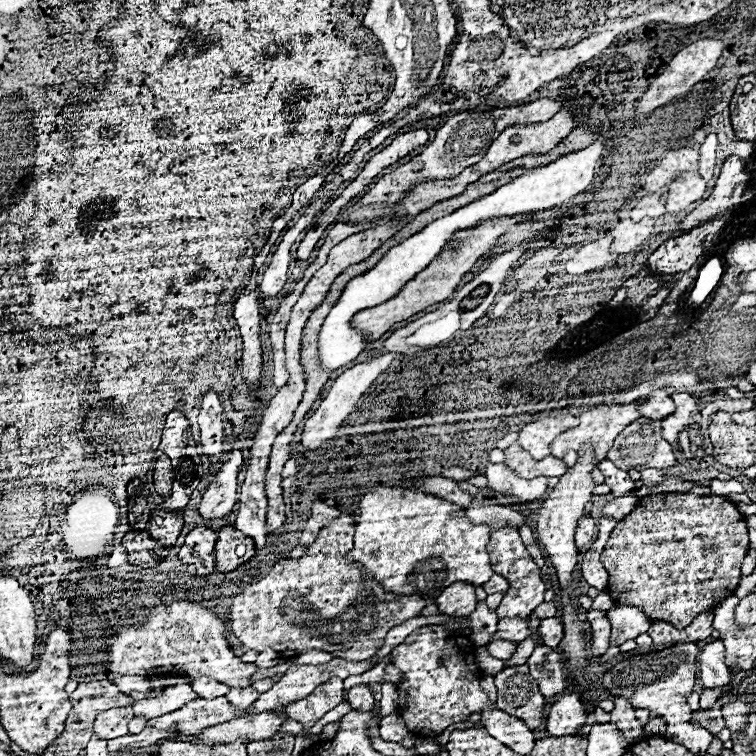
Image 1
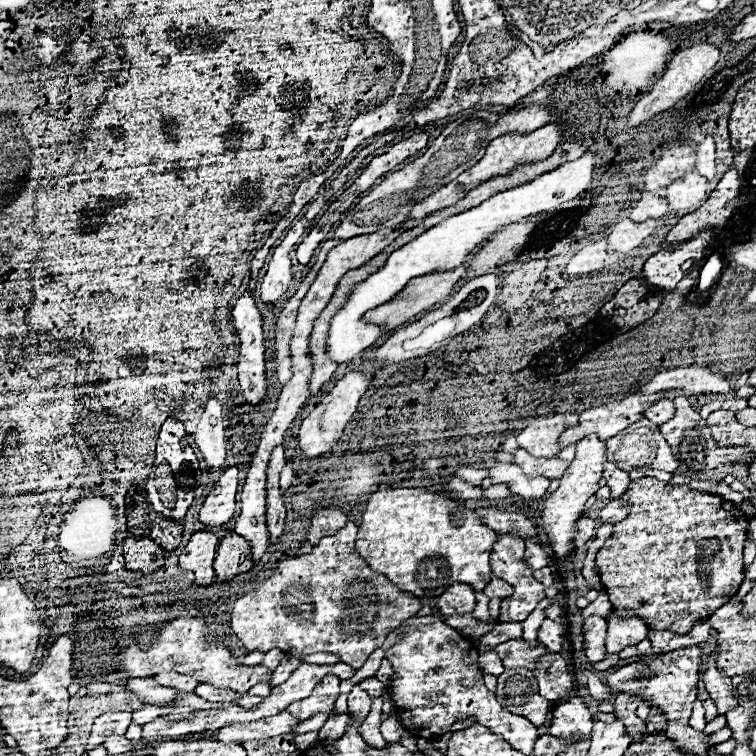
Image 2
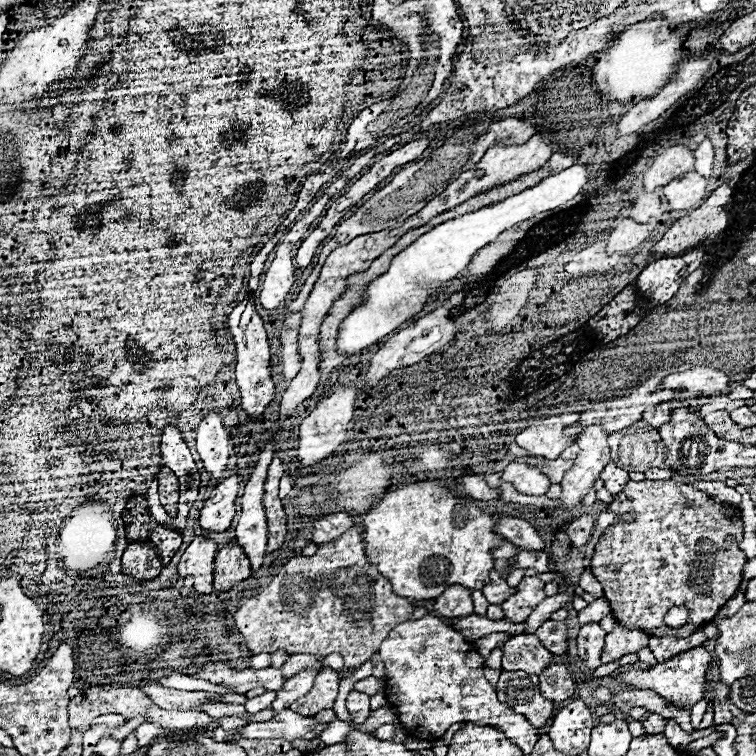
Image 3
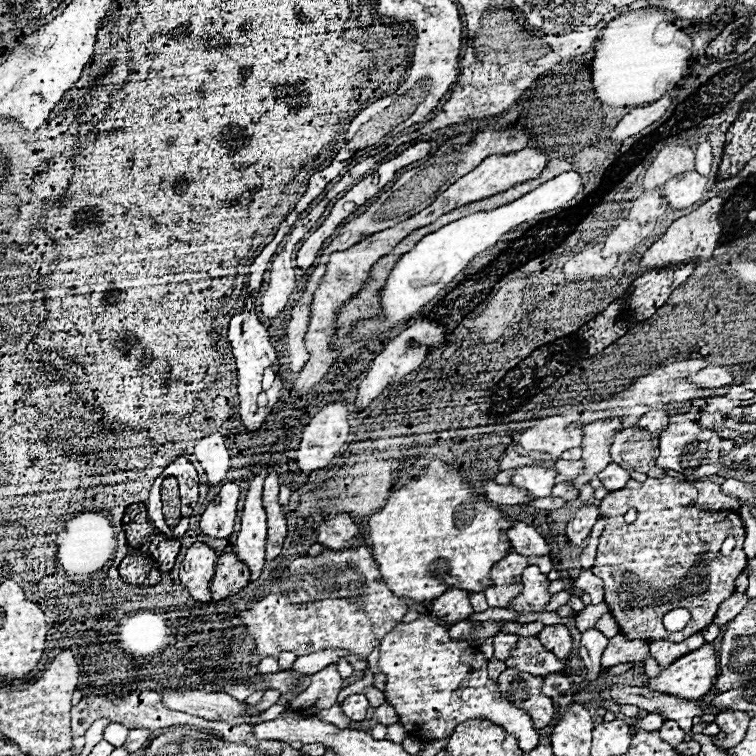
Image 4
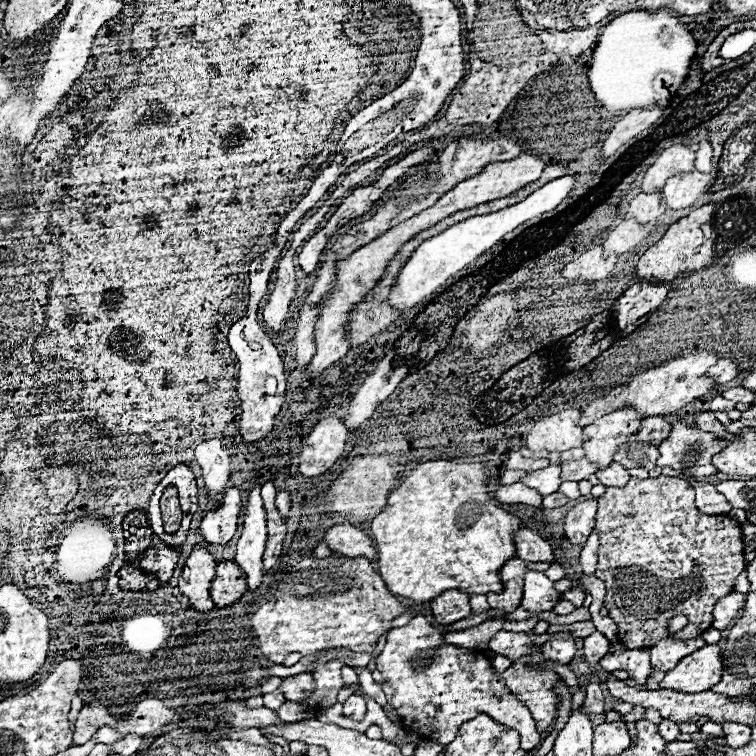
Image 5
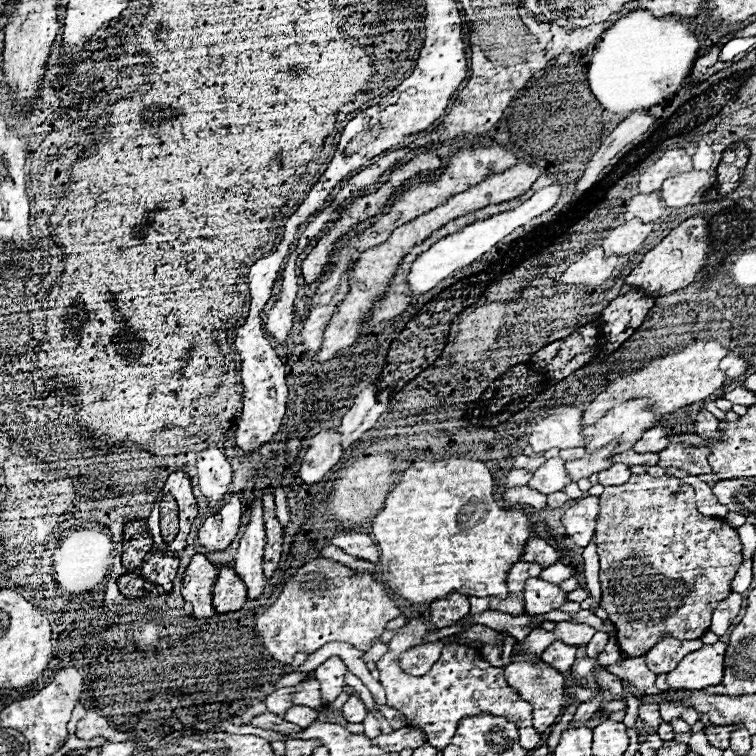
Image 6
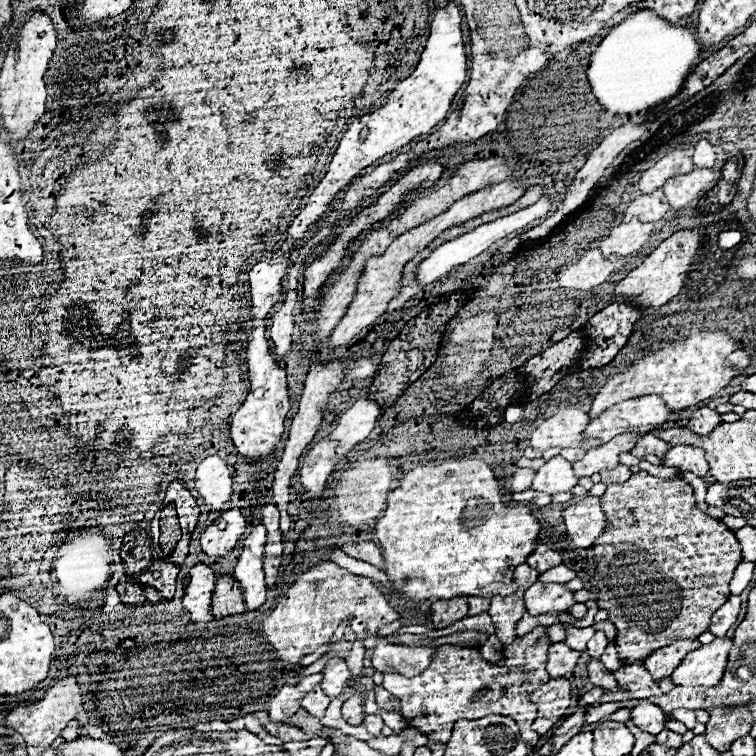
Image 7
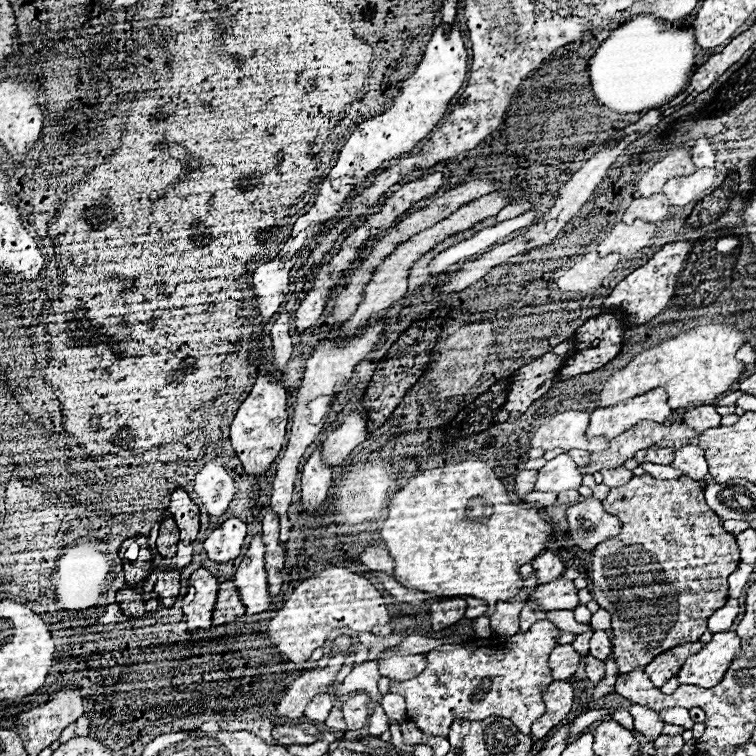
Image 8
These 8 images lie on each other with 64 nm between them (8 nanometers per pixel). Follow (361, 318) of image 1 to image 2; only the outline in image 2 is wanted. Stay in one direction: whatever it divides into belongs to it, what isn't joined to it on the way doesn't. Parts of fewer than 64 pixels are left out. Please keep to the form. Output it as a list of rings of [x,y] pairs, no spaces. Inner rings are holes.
[[[482,242],[480,246],[476,246],[476,248],[466,256],[466,260],[464,260],[458,268],[442,270],[442,272],[430,272],[430,274],[426,274],[426,276],[418,276],[416,280],[410,280],[410,284],[406,284],[406,288],[404,288],[394,300],[390,300],[388,304],[382,304],[380,308],[368,310],[368,312],[362,316],[362,320],[366,320],[368,324],[376,324],[376,326],[380,326],[384,332],[390,332],[392,328],[396,328],[396,326],[408,322],[408,320],[410,320],[412,316],[416,316],[418,312],[430,308],[430,306],[436,304],[436,302],[442,302],[444,298],[448,298],[448,296],[452,294],[452,288],[454,288],[456,282],[464,276],[466,268],[470,266],[470,260],[480,252],[480,248],[482,248],[484,244],[486,244],[486,242]]]

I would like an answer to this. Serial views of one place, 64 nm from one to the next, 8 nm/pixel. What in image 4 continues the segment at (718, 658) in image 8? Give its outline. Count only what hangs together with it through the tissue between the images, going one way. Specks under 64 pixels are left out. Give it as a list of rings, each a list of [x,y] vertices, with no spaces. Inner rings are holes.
[[[704,644],[702,648],[680,656],[678,660],[674,660],[668,668],[662,668],[660,674],[656,678],[648,678],[646,686],[654,688],[658,692],[670,694],[670,696],[680,696],[682,700],[700,700],[710,686],[716,680],[716,670],[718,670],[718,654],[716,648],[710,644]]]

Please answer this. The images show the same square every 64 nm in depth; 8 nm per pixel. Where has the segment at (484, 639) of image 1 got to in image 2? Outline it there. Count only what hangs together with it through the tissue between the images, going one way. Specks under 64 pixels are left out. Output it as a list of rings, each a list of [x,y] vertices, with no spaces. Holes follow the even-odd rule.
[[[476,592],[476,610],[472,612],[472,616],[474,616],[476,620],[488,622],[488,624],[492,624],[492,626],[498,622],[496,618],[492,618],[492,616],[488,614],[488,598],[486,598],[482,592]]]

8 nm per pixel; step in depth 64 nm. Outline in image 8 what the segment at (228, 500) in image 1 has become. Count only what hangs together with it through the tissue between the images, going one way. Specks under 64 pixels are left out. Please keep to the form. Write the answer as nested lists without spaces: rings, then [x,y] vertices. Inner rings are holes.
[[[226,518],[204,540],[204,550],[214,562],[230,562],[240,556],[246,538],[246,524],[240,518]]]

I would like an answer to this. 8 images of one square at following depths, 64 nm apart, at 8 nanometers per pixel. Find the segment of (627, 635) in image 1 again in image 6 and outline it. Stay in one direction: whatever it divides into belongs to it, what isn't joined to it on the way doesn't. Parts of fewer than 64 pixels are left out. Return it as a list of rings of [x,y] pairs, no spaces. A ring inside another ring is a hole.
[[[622,654],[616,664],[604,666],[604,668],[622,680],[626,678],[638,692],[658,692],[658,688],[654,688],[656,674],[648,670],[646,654],[642,654],[642,656]]]

